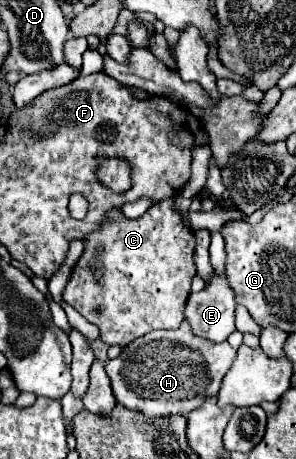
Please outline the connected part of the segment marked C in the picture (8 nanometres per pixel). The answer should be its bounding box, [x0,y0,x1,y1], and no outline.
[64,200,196,348]

